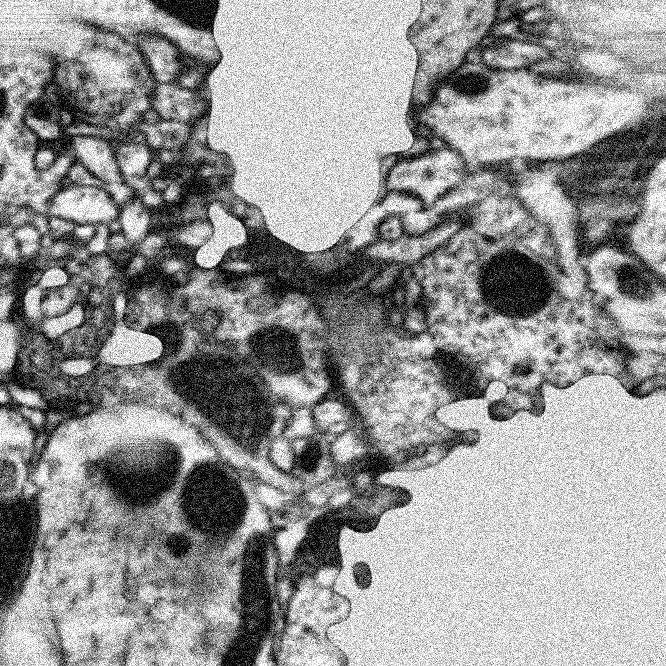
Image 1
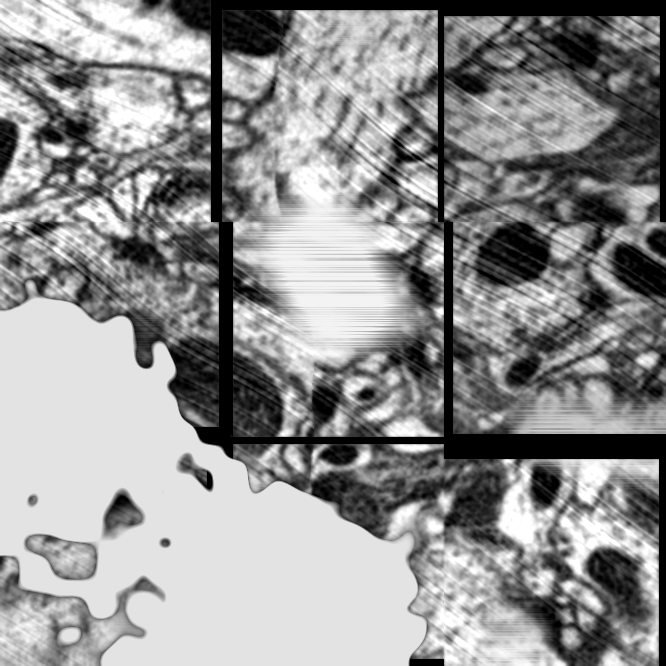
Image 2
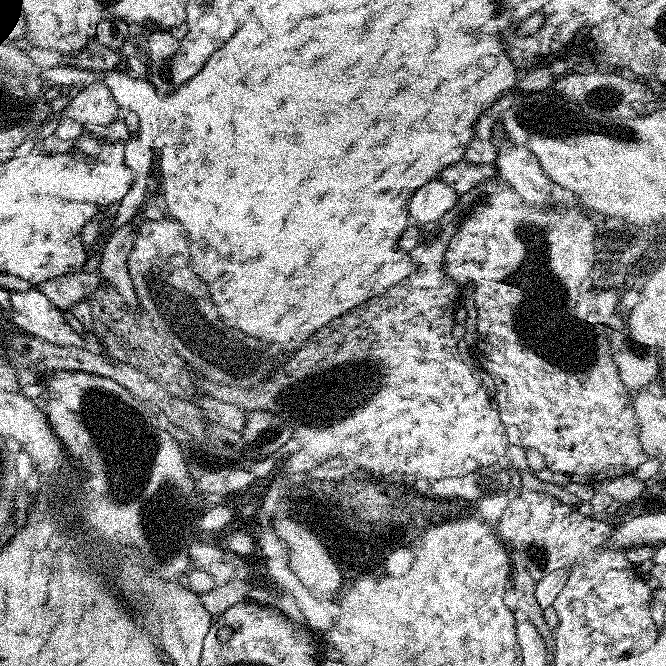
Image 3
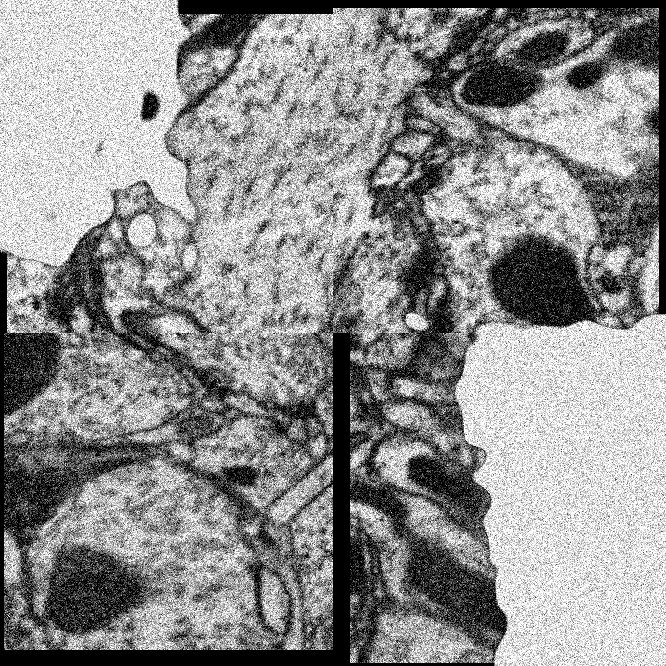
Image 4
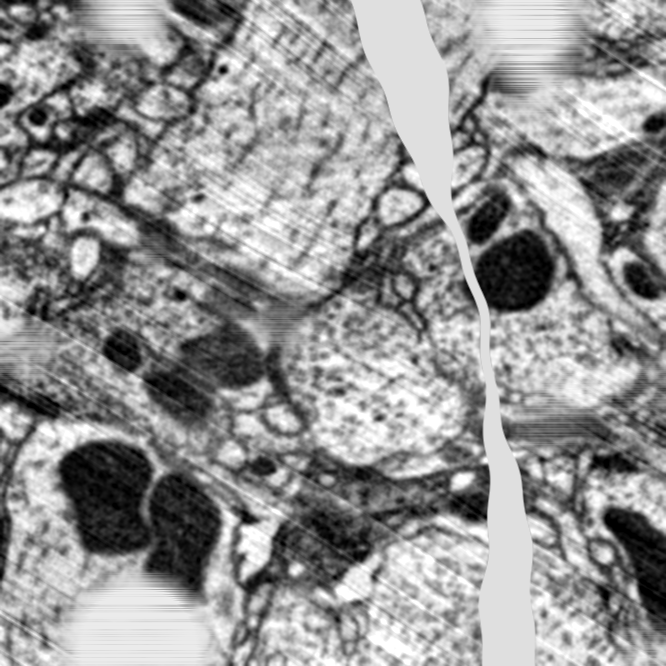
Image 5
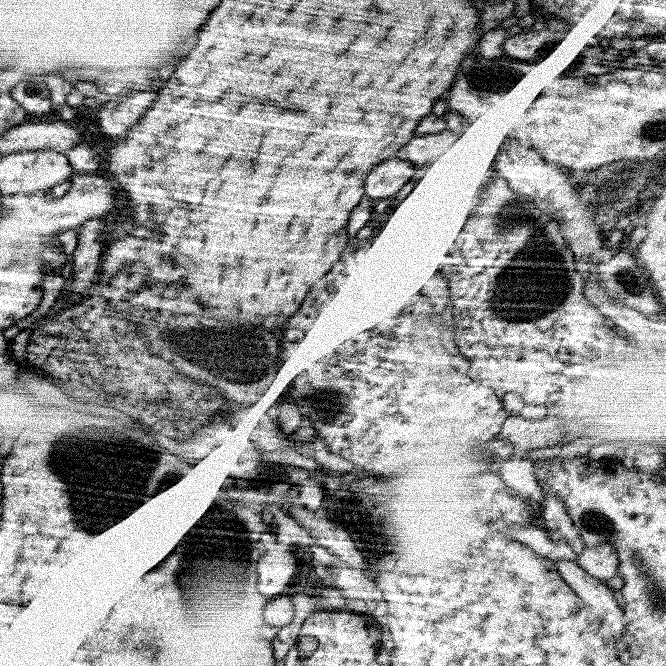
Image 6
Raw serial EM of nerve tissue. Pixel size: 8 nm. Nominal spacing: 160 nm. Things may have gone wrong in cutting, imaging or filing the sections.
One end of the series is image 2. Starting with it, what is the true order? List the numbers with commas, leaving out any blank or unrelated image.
2, 1, 5, 6, 3, 4

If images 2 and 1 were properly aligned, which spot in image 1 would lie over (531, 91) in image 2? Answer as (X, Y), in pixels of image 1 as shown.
(518, 91)

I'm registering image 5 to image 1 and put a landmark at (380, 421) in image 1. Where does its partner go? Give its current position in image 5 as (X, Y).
(352, 421)

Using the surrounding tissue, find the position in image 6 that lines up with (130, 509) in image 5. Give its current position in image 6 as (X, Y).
(129, 491)

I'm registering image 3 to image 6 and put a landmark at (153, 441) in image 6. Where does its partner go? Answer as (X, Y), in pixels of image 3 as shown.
(165, 421)

